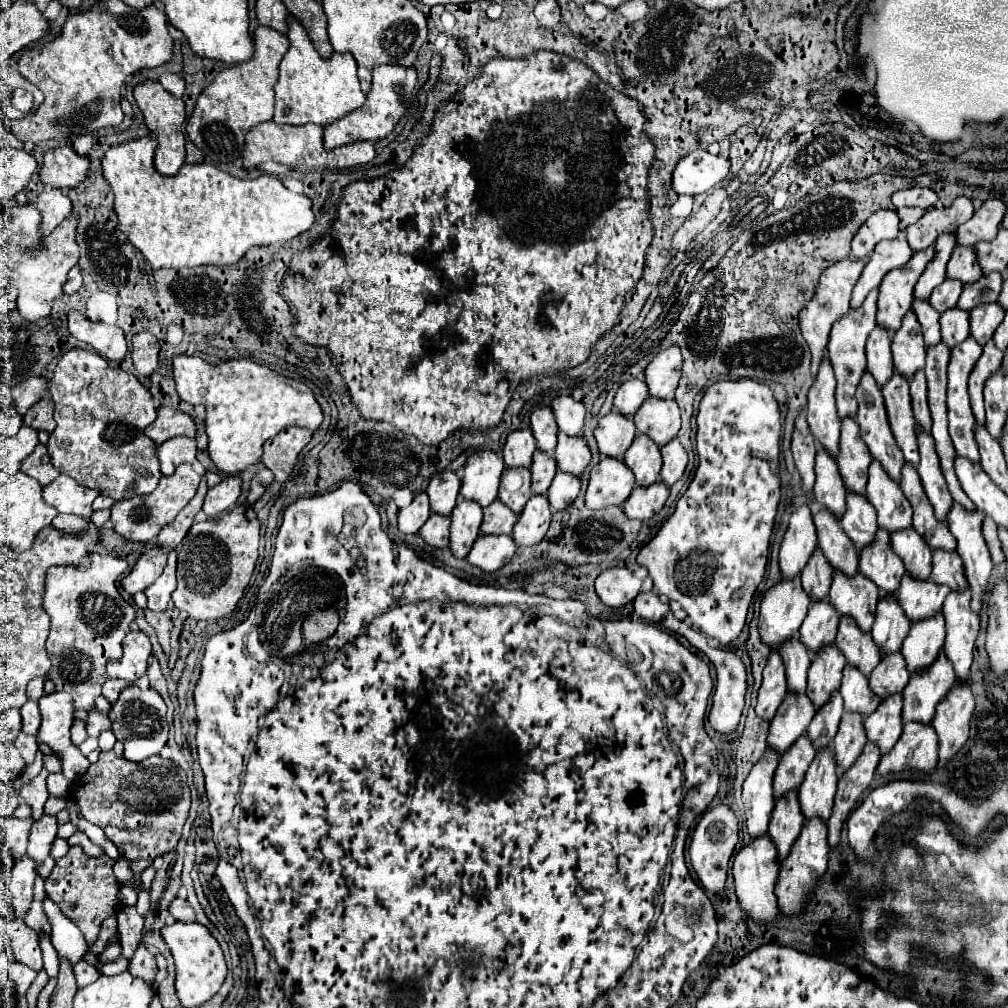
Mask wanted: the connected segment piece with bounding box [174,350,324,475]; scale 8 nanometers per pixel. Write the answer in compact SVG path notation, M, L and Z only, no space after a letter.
M231 350L231 355L227 356L227 359L214 362L218 364L218 367L212 367L212 365L208 365L208 362L202 361L201 357L188 357L188 355L174 355L174 381L176 381L176 391L178 391L178 395L180 395L180 399L184 399L186 403L202 403L204 407L206 407L206 433L208 433L208 439L210 439L210 443L208 443L208 453L210 453L210 457L212 457L212 461L218 465L218 469L224 473L224 475L238 475L238 473L242 473L242 471L246 471L250 465L256 465L256 463L260 463L262 461L262 445L266 443L266 439L270 439L270 437L274 437L274 435L278 435L278 431L282 431L282 427L306 427L306 429L310 429L312 433L316 433L318 429L320 429L320 425L322 425L322 421L324 421L324 413L322 413L322 409L320 409L320 405L318 405L318 401L316 401L316 397L314 397L314 393L304 385L304 383L300 383L300 381L294 381L294 379L290 379L290 377L286 377L286 375L280 375L280 373L276 373L276 371L272 371L270 367L264 367L264 365L260 365L260 363L256 363L256 361L252 361L252 354L245 353L245 356L239 358L239 354L234 356Z

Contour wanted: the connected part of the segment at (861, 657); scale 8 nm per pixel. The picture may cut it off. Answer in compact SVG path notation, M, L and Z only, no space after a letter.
M840 617L836 647L842 651L848 665L862 671L862 675L866 679L870 677L874 667L878 667L878 663L882 661L882 655L880 655L878 647L874 645L870 633L862 633L856 627L854 619L850 619L850 617Z

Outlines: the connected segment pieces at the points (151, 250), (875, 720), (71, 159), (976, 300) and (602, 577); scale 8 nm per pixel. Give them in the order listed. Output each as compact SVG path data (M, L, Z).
M142 137L110 147L102 159L104 177L114 191L114 211L118 213L120 229L130 243L140 249L152 269L182 269L198 265L236 265L248 249L288 243L314 225L312 201L306 195L288 191L274 175L262 175L258 179L242 181L230 173L224 173L212 165L184 165L178 175L164 177L154 167L154 137Z
M894 695L892 699L882 701L874 711L874 715L866 717L864 721L868 741L874 743L882 755L886 755L902 735L900 711L902 711L902 697Z
M56 147L44 155L44 163L40 167L40 181L52 189L78 187L78 183L86 179L88 169L90 161L76 155L72 147Z
M988 273L980 281L964 285L964 291L958 299L958 307L962 311L970 311L978 305L996 303L1000 291L1002 291L1002 275L1000 273Z
M612 567L598 575L596 593L604 605L616 609L616 607L624 607L626 603L630 603L638 595L640 585L642 581L634 577L632 571L624 567Z

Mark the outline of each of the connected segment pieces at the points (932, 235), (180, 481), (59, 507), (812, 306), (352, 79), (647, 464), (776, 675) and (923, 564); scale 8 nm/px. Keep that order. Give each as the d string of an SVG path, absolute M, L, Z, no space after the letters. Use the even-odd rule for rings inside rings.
M958 197L946 209L930 209L926 215L906 229L908 245L912 251L922 251L936 243L938 235L954 233L962 223L966 223L974 213L972 201L966 197Z
M184 463L182 467L178 467L174 471L174 475L162 477L158 483L158 489L152 495L118 501L112 507L110 521L114 523L114 529L130 541L140 541L140 543L154 541L158 537L158 531L162 531L162 527L172 523L176 519L176 515L188 505L188 501L196 495L198 483L200 483L200 475L194 471L192 465Z
M60 475L54 483L46 485L42 491L44 501L54 505L58 513L74 513L84 519L90 519L92 501L98 495L100 495L98 491L82 487L76 479L68 475Z
M844 259L832 267L828 267L820 281L818 281L818 287L816 287L816 295L814 299L802 309L800 313L800 327L802 327L802 335L812 351L812 375L816 377L818 375L818 369L820 369L820 363L822 359L826 357L826 345L828 345L828 339L830 339L830 331L832 331L832 325L842 319L842 315L846 315L846 311L850 309L850 295L852 295L852 289L864 269L864 261L856 261L856 259Z
M294 17L290 19L290 31L286 37L290 39L290 49L280 61L280 77L276 83L276 109L274 109L276 123L288 123L288 125L316 123L320 127L326 127L346 117L350 111L362 107L366 95L360 89L356 75L356 61L350 53L348 55L334 53L332 59L322 59L314 49L310 37L306 35L306 29L298 21L294 21Z
M638 435L634 439L634 443L630 445L630 451L626 451L624 461L636 477L636 487L648 487L658 481L660 467L662 467L660 449L646 435Z
M778 651L770 653L770 659L764 667L764 681L758 691L758 705L756 705L756 715L762 721L772 721L776 715L780 703L786 697L786 673L784 673L784 663Z
M912 527L890 535L890 547L904 561L906 573L920 581L926 581L930 577L932 551Z

